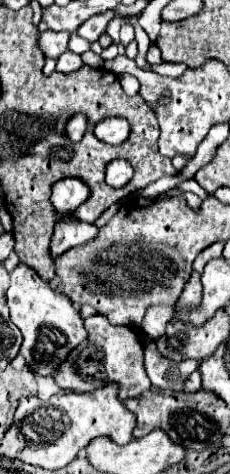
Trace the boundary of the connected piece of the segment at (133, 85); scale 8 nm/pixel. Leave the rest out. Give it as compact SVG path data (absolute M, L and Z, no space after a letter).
M121 74L121 76L119 76L119 82L121 82L125 94L135 96L135 94L139 92L139 80L137 80L135 76L131 76L131 74Z

